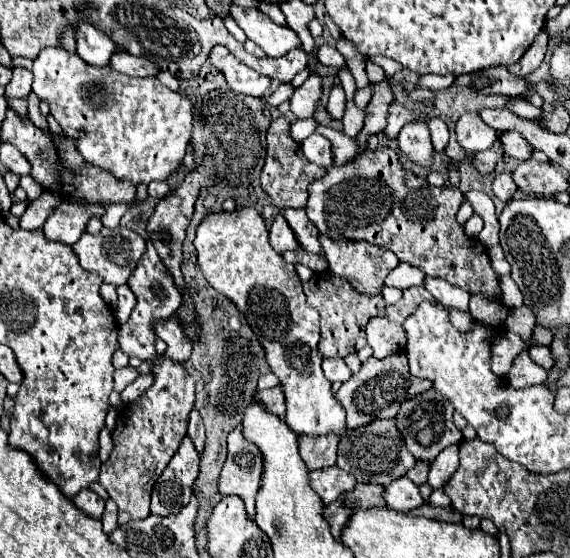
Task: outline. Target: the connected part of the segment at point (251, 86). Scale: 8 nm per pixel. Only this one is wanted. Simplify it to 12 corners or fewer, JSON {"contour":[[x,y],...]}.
{"contour":[[224,45],[210,51],[210,61],[224,73],[230,89],[262,97],[270,77],[240,63]]}

